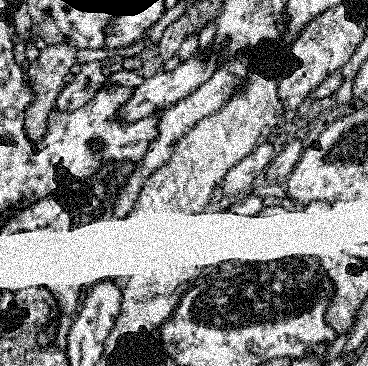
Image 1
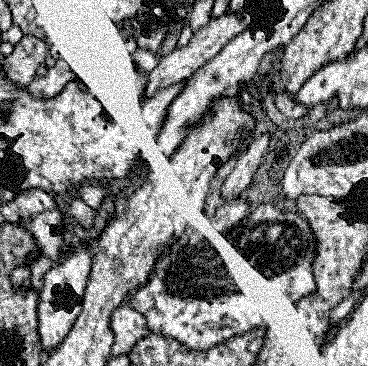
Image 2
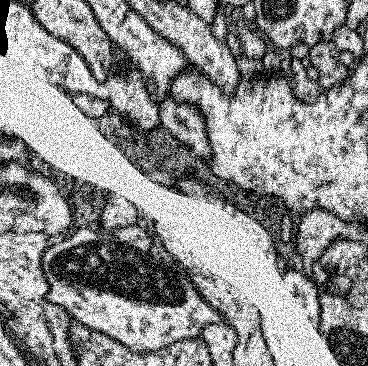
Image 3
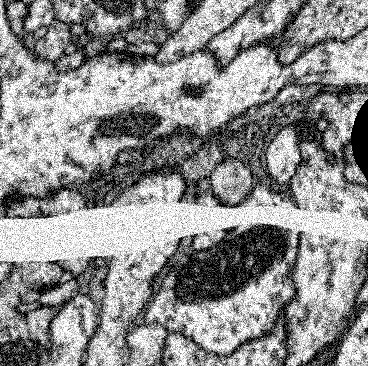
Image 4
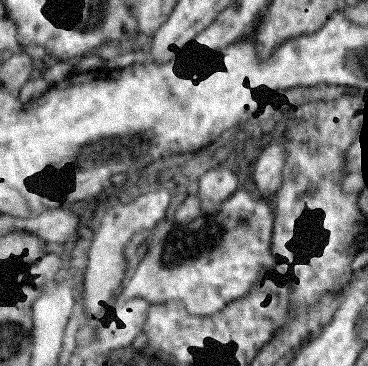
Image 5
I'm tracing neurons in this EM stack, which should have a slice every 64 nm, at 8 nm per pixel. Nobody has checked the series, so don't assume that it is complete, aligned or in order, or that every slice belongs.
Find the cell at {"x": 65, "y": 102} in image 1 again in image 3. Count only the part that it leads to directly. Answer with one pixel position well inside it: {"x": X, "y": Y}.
{"x": 308, "y": 92}

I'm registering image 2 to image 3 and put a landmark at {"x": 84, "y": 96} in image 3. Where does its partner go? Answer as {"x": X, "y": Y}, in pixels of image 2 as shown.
{"x": 305, "y": 107}

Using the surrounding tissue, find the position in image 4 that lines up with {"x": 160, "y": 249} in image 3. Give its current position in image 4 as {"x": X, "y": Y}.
{"x": 189, "y": 241}

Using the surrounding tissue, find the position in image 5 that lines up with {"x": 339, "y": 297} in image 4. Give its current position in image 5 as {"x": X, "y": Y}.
{"x": 327, "y": 268}

